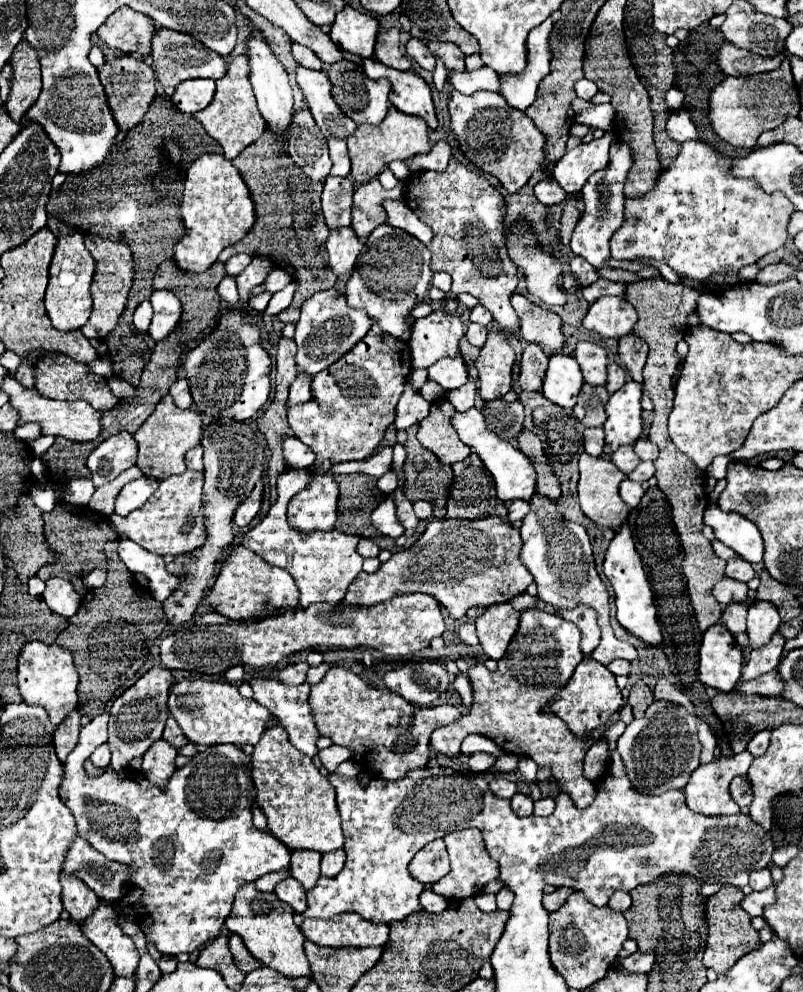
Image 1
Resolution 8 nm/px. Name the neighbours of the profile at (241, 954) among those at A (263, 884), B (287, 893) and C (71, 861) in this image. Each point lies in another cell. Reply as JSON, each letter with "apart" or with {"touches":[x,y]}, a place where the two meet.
{"A":"apart","B":"apart","C":"apart"}

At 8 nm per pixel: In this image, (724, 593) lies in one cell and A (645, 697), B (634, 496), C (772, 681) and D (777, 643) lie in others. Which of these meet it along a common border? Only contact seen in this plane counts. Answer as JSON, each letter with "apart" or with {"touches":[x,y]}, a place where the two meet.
{"A":"apart","B":"apart","C":"apart","D":"apart"}

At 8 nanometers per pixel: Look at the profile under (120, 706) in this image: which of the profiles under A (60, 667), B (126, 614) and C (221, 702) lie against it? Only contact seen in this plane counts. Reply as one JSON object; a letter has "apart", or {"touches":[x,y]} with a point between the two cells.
{"A":"apart","B":{"touches":[120,694]},"C":{"touches":[167,698]}}

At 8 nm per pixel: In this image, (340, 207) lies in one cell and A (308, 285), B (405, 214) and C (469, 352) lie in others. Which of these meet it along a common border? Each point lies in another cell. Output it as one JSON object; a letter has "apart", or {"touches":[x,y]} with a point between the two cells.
{"A":{"touches":[321,208]},"B":"apart","C":"apart"}

